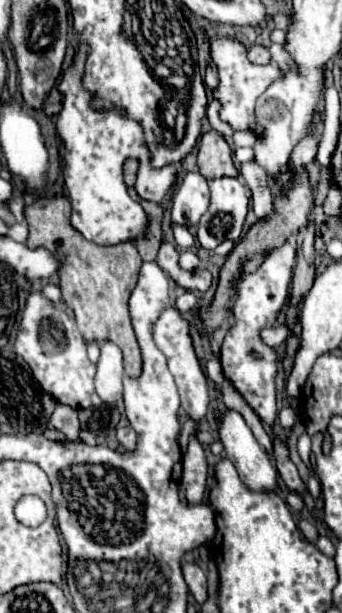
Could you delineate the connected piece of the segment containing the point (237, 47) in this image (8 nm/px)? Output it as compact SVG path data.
M221 34L211 36L209 38L209 56L211 56L213 66L219 72L219 84L213 90L213 98L221 102L221 112L219 112L221 120L227 122L233 130L249 130L257 136L263 134L263 128L255 118L255 102L269 88L271 82L275 82L283 76L283 72L275 64L265 64L265 66L251 64L247 58L245 46L231 36L221 36Z

